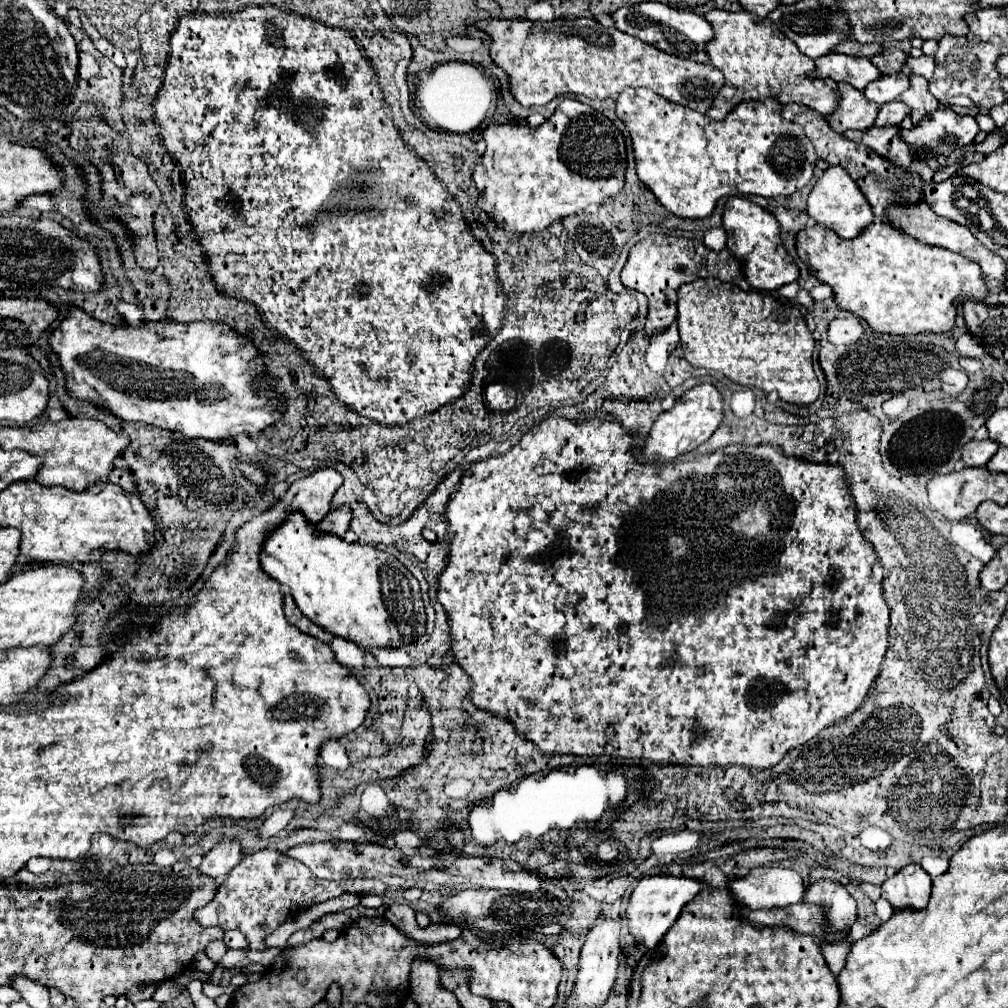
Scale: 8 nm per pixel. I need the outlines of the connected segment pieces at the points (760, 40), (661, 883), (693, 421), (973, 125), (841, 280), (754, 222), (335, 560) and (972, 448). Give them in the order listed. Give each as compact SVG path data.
M712 10L706 14L706 20L712 24L716 38L708 44L710 62L724 72L726 84L716 96L708 116L714 120L724 120L728 112L732 112L744 100L760 100L760 98L778 98L780 104L804 104L822 116L832 116L840 104L838 84L828 78L814 78L810 72L814 70L814 60L798 50L798 46L788 40L780 28L764 18L758 20L752 12L726 12Z
M646 876L638 880L628 904L628 928L636 940L644 940L644 952L654 952L662 936L678 918L682 906L690 902L698 892L712 888L710 884L696 878L676 878L676 876Z
M712 384L694 386L682 398L678 398L672 410L666 410L658 416L646 440L644 452L654 462L676 460L680 454L692 452L694 448L704 444L722 424L722 418L724 418L724 404L722 404L722 394L716 390L716 386Z
M938 108L936 112L930 112L920 122L920 128L916 126L912 130L902 128L902 136L910 140L912 146L916 146L914 158L920 158L920 160L926 160L922 146L928 146L930 154L950 156L950 152L956 146L966 146L974 142L974 136L978 132L980 128L976 118L960 116L950 108Z
M874 222L860 240L844 240L826 226L804 228L796 236L798 256L808 268L832 286L840 308L866 320L872 330L886 334L950 332L956 318L956 300L984 300L988 286L976 262L914 240L912 236Z
M730 198L724 208L724 228L728 234L728 250L736 254L746 272L746 280L756 290L778 290L800 278L800 268L782 244L780 224L776 216L746 198Z
M292 512L274 530L268 532L260 550L262 570L274 580L290 588L296 606L304 616L324 626L334 636L352 640L364 648L382 646L396 648L416 642L426 630L426 612L422 604L420 584L412 572L390 552L378 550L368 544L350 544L334 534L316 534L316 528L302 516L302 512Z
M972 440L968 442L968 446L964 446L962 460L966 466L986 466L988 460L998 452L998 448L1000 446L992 440L984 440L984 442Z

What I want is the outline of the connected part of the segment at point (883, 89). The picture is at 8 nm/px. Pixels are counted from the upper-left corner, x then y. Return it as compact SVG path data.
M896 72L896 74L888 74L882 76L880 80L868 84L868 88L864 90L866 98L876 102L876 104L886 104L892 100L898 100L898 96L910 88L910 80L906 74Z

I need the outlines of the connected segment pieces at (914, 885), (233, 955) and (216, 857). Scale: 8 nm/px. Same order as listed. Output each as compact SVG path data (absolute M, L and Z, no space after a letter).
M908 864L890 876L882 884L882 898L886 898L896 910L906 906L924 908L930 900L932 878L920 864Z
M240 948L240 950L228 950L226 954L224 954L224 958L218 962L218 964L222 964L222 966L226 966L226 968L234 968L234 966L238 966L246 956L248 956L248 950L250 948Z
M222 840L204 856L200 864L200 872L212 878L218 878L218 876L224 878L226 872L232 870L232 866L236 866L242 860L242 856L244 856L244 848L240 846L240 842Z

